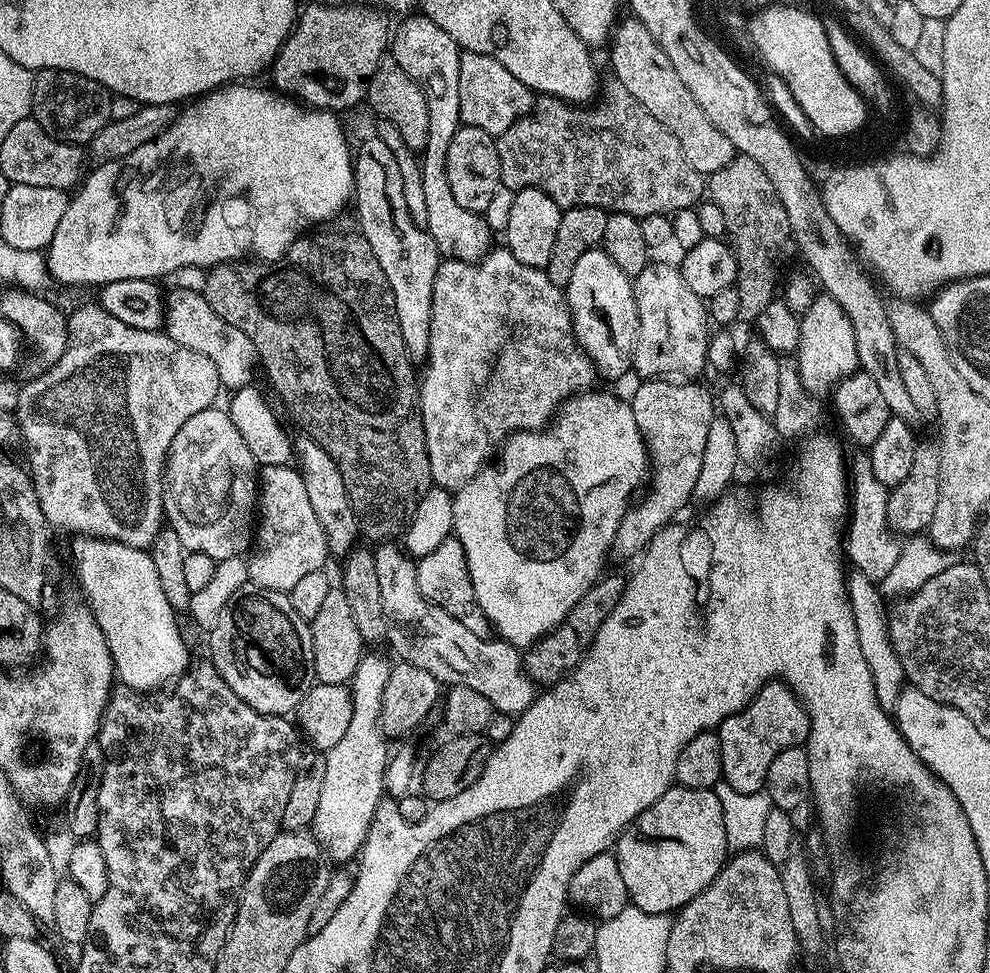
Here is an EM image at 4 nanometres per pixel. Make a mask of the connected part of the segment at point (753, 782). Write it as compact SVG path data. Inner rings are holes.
M777 678L763 684L756 697L741 712L727 716L719 726L723 783L743 792L761 791L768 783L768 771L774 758L787 747L803 745L811 729L812 717L808 709L787 682Z

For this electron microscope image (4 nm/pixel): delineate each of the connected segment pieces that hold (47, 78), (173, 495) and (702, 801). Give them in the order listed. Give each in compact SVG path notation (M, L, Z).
M42 68L35 73L32 82L30 116L31 119L38 122L38 126L42 126L42 130L46 130L46 134L50 134L56 140L65 140L67 144L84 146L91 142L94 134L98 134L98 130L102 130L102 126L106 126L108 121L112 119L112 96L107 88L82 74L57 68Z
M213 406L186 418L182 422L182 430L174 434L174 442L170 442L168 447L168 459L164 461L164 515L167 527L178 534L182 546L188 552L209 555L214 561L222 561L226 558L244 556L249 551L254 540L254 517L258 512L258 465L256 459L250 454L250 449L246 447L246 442L242 442L242 434L238 434L238 426L228 417L227 411L223 407Z
M670 787L654 806L647 808L620 833L614 844L614 855L631 907L646 910L646 914L675 914L714 882L729 859L722 802L718 802L715 791L706 788Z

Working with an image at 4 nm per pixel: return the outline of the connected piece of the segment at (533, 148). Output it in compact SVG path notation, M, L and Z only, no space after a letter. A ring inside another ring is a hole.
M613 83L608 92L608 104L604 104L593 116L583 116L579 107L565 104L552 96L540 96L535 101L534 113L521 117L512 124L510 130L496 137L498 162L500 163L500 183L505 188L519 190L526 188L526 182L544 184L544 192L554 198L561 209L574 206L594 206L603 208L609 213L625 212L631 216L646 217L650 214L675 214L683 208L695 209L706 196L706 177L694 170L690 162L686 162L686 154L682 154L682 146L678 146L678 138L646 110L619 83ZM586 148L610 148L606 152L588 152ZM516 152L522 164L512 164L516 170L522 166L522 172L508 172L508 154ZM540 154L544 158L544 168L538 172Z

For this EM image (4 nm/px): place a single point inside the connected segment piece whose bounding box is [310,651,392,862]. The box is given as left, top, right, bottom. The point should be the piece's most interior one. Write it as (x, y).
(353, 788)

